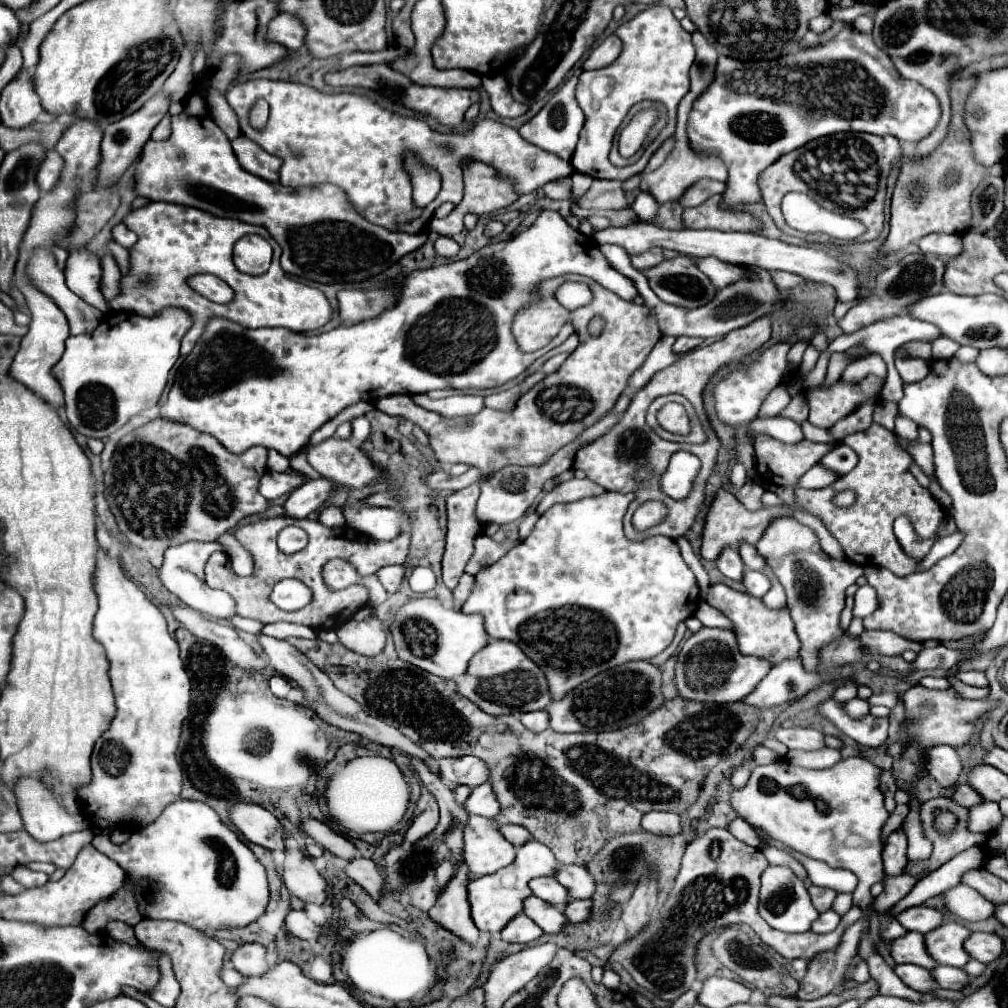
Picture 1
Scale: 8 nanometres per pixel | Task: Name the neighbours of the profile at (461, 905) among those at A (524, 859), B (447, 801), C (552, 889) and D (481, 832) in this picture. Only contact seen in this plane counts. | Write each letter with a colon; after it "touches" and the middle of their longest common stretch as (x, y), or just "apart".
A: touches (470, 908)
B: touches (444, 887)
C: apart
D: touches (467, 867)

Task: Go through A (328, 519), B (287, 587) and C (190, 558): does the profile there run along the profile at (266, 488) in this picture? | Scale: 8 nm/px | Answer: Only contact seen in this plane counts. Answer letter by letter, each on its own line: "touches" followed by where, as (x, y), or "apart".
A: apart
B: apart
C: apart

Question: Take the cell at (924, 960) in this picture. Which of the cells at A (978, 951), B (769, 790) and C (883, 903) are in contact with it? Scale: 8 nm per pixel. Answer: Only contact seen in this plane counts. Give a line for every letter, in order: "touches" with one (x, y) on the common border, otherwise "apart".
A: apart
B: touches (890, 953)
C: apart

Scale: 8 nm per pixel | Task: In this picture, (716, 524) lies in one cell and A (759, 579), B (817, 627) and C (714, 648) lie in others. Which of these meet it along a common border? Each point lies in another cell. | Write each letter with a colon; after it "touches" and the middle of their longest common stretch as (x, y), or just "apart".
A: apart
B: touches (768, 523)
C: apart

